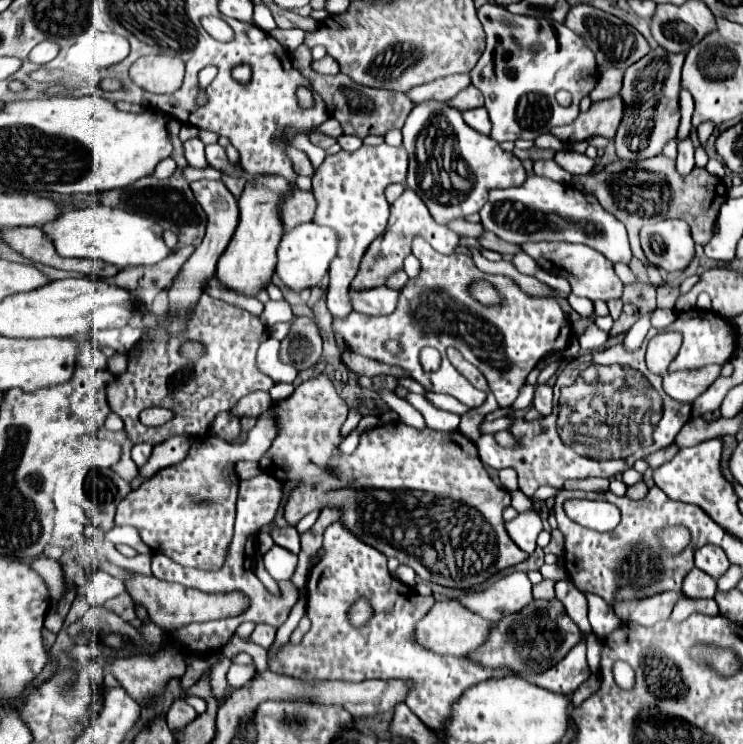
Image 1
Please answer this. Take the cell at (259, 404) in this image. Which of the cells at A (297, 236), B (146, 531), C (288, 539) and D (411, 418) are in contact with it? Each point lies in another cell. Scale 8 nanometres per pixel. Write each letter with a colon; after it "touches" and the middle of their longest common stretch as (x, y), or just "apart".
A: apart
B: touches (262, 412)
C: apart
D: apart

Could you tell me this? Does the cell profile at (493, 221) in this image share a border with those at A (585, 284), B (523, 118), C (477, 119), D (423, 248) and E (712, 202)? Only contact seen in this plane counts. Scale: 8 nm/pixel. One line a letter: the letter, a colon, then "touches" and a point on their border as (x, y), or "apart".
A: touches (573, 243)
B: apart
C: apart
D: apart
E: touches (608, 212)

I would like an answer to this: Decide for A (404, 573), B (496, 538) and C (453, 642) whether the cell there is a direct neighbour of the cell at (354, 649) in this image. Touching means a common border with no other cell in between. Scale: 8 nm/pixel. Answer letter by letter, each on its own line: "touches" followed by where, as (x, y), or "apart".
A: touches (400, 580)
B: touches (362, 539)
C: touches (430, 649)

